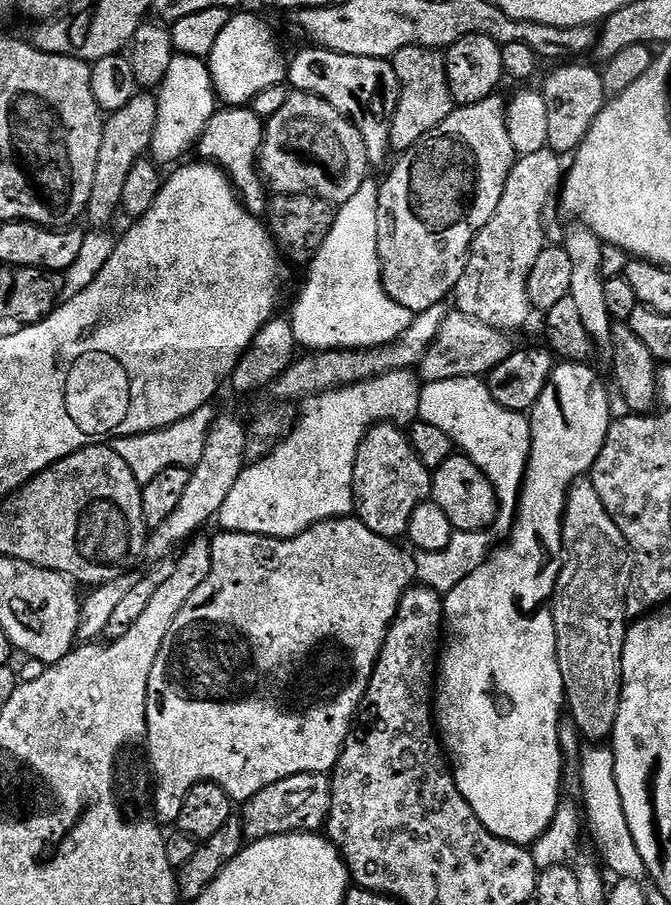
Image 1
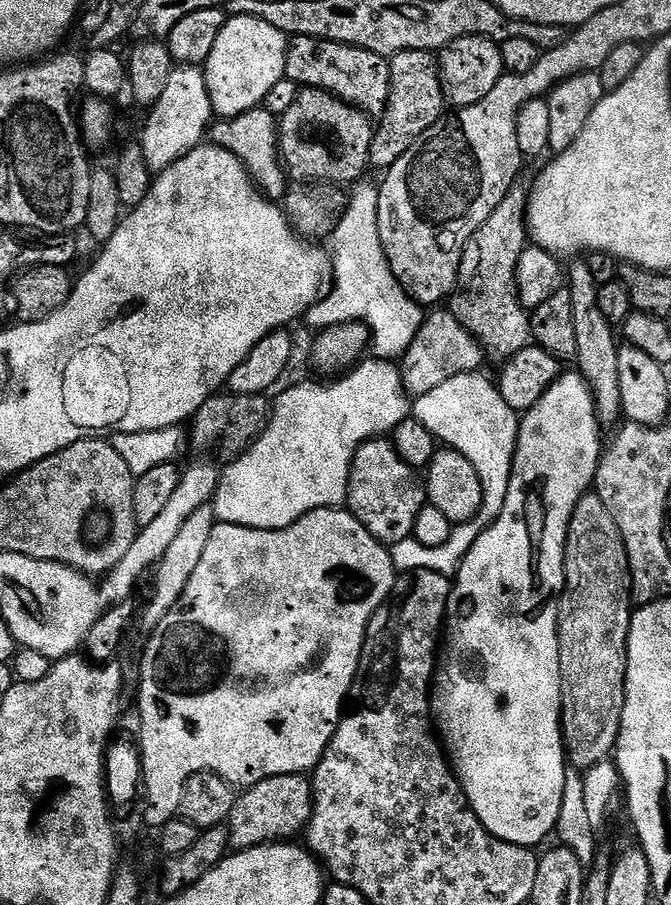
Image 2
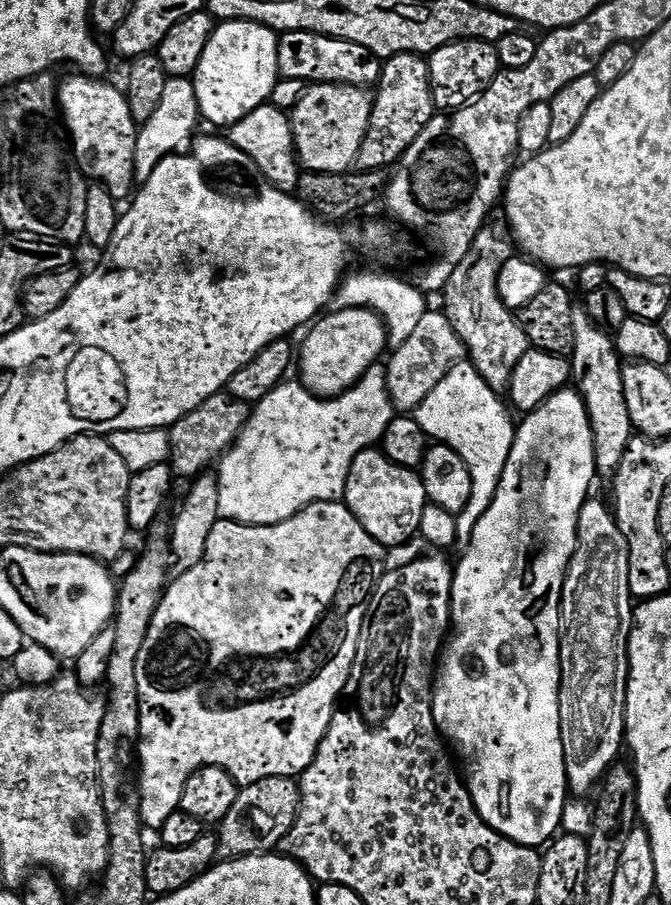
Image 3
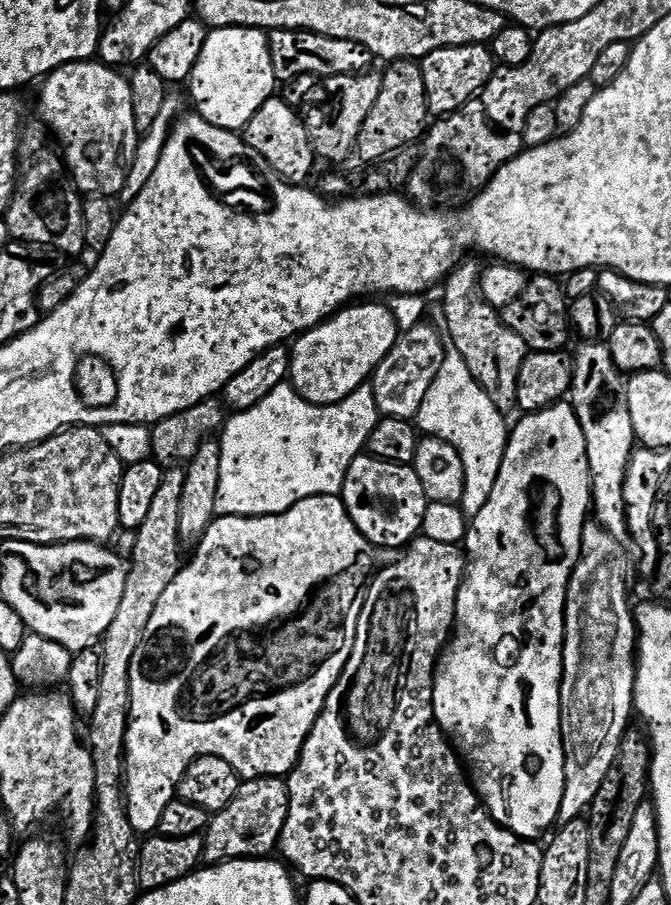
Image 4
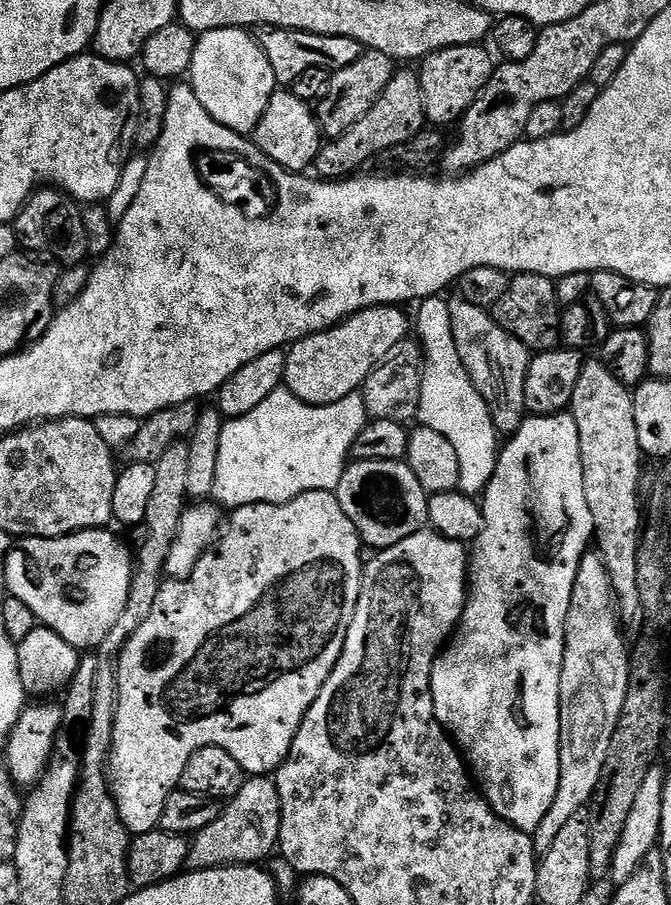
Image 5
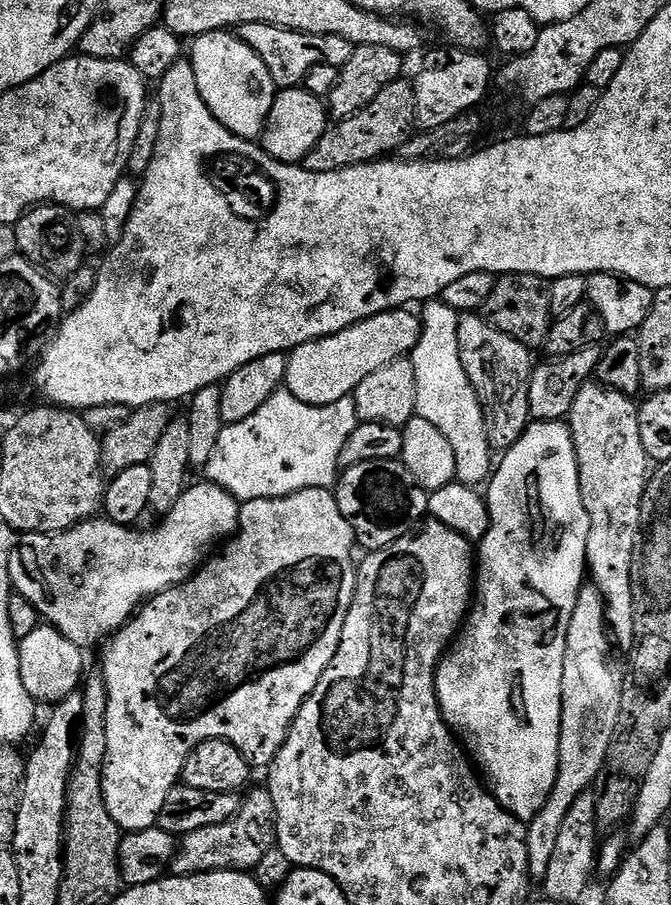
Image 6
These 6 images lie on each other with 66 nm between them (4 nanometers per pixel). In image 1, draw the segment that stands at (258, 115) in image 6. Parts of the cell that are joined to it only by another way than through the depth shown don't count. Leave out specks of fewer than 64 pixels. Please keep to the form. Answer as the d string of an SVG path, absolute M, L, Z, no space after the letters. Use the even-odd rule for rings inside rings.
M243 12L233 15L226 30L222 30L222 35L218 37L214 50L206 57L216 95L228 106L251 105L252 99L262 94L262 90L270 90L270 86L283 84L288 79L289 61L286 56L284 60L284 52L271 26Z

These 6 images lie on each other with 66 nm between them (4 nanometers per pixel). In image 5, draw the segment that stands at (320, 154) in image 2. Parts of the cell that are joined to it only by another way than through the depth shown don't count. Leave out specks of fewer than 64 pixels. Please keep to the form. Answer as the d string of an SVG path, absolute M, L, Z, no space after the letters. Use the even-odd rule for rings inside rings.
M371 50L364 51L358 62L350 62L350 66L335 69L328 82L328 93L318 101L315 109L321 133L328 138L346 134L346 130L350 130L350 126L354 126L354 122L358 122L362 114L366 114L370 106L374 106L374 102L378 102L382 90L386 90L397 70L397 61L392 57Z

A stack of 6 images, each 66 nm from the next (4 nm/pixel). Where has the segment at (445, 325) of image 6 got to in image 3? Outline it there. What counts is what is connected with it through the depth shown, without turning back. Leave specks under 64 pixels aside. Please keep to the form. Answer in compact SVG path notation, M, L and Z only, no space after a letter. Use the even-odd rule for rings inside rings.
M461 362L454 365L450 374L446 374L446 378L442 378L430 394L426 394L414 415L429 441L450 446L450 450L466 462L466 470L470 470L470 502L466 510L456 516L456 543L471 545L474 526L478 526L478 518L490 510L490 502L494 502L494 494L498 494L502 470L506 470L506 458L510 458L510 450L514 446L517 425L514 420L512 424L513 413L501 393L486 386L482 374L478 374L473 364Z

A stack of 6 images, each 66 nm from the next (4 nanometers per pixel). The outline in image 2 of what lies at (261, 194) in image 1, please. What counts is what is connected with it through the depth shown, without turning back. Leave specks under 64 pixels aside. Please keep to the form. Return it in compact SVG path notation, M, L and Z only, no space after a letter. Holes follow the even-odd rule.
M261 106L252 108L249 112L243 112L237 116L220 118L211 125L210 140L219 146L230 150L234 158L244 163L244 168L252 178L252 183L273 202L285 199L290 189L290 180L286 175L286 169L280 159L280 145L278 143L278 120L271 116Z

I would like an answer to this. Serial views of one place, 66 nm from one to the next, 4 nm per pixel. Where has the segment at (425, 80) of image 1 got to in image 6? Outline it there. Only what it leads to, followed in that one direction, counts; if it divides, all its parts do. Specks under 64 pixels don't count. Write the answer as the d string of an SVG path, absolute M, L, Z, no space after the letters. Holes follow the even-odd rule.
M407 79L395 80L374 102L370 102L362 110L344 120L336 120L318 138L318 146L306 154L302 167L311 172L329 172L342 170L359 164L369 164L372 160L396 154L405 147L405 144L414 136L416 123L416 90Z

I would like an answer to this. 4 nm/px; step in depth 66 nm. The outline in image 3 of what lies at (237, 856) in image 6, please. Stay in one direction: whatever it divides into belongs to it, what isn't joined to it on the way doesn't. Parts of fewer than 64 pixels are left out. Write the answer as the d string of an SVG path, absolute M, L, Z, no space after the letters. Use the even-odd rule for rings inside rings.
M291 776L262 778L262 782L243 785L234 806L230 806L230 814L218 825L219 855L224 858L259 856L279 849L294 826L299 809L300 786Z

